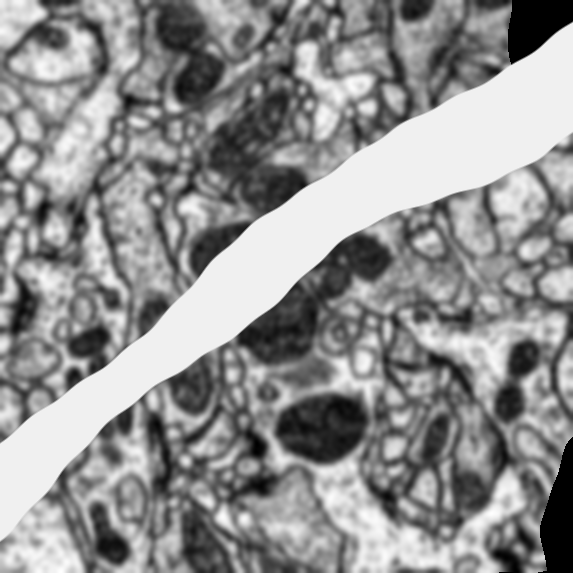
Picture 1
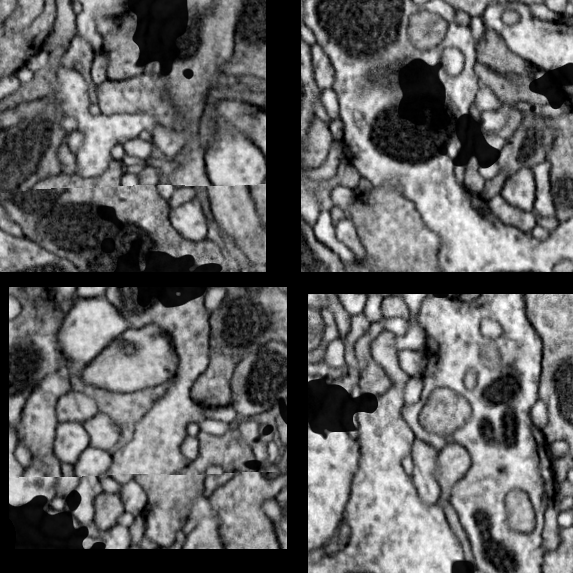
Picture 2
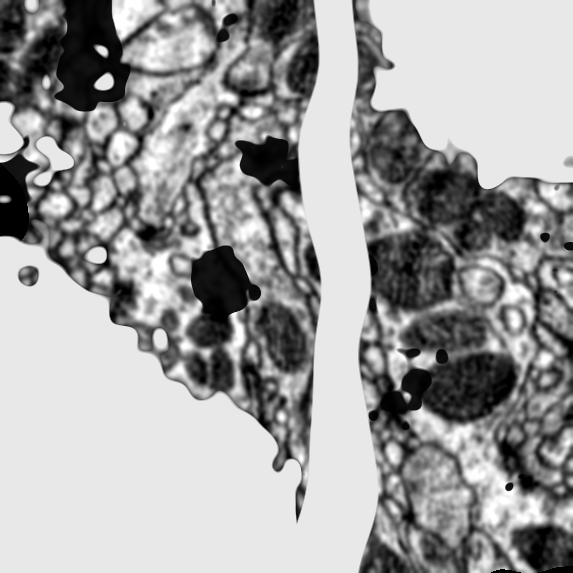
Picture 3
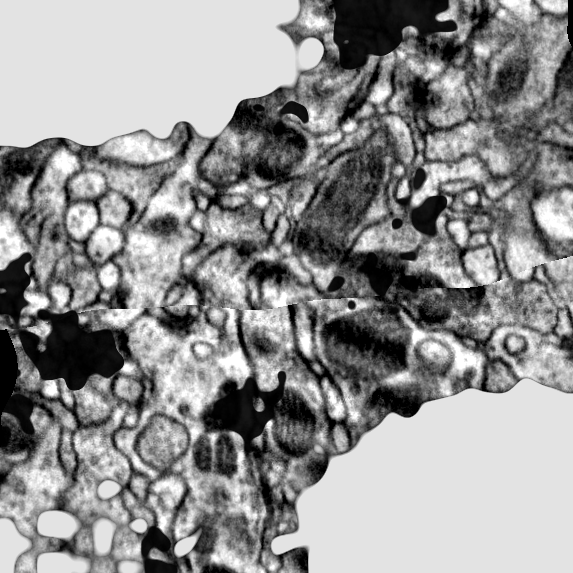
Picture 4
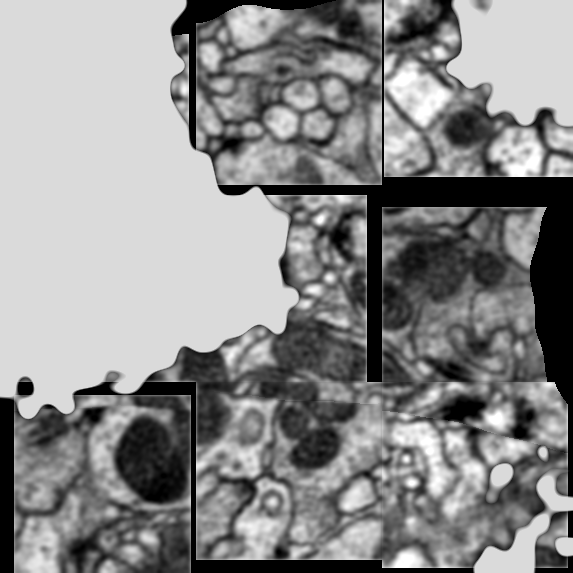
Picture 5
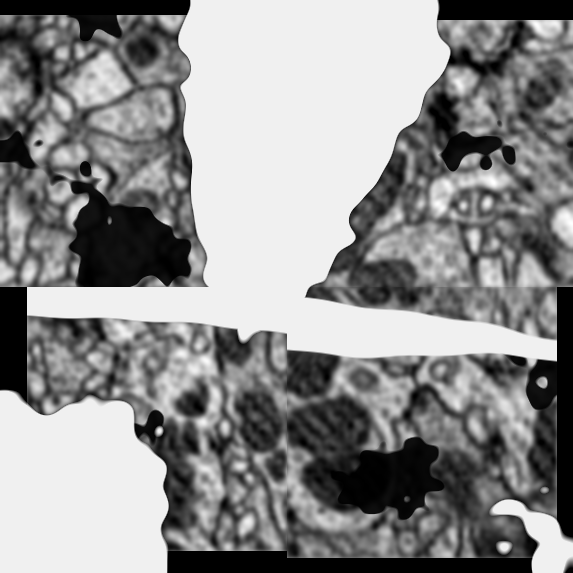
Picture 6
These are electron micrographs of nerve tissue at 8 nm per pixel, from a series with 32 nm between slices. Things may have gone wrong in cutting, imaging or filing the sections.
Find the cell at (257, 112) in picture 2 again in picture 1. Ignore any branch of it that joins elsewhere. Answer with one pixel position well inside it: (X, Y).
(562, 172)

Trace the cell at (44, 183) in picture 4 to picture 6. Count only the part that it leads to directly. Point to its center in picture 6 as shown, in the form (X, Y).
(49, 132)

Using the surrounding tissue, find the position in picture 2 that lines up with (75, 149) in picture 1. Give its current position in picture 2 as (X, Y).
(146, 453)

